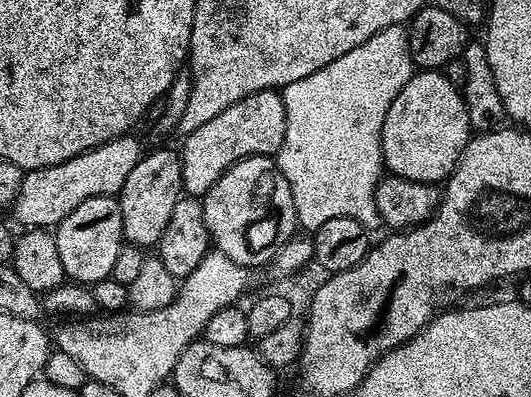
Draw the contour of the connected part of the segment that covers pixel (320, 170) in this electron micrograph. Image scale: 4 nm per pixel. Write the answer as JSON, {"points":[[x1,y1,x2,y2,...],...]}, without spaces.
{"points":[[402,24,389,26,385,30,373,34,373,38,365,38,365,42,361,42,361,46,353,46,353,50,349,50,349,54,341,54,341,58,329,62,329,66,321,66,321,70,309,74,309,78,301,78,297,82,289,82,289,86,281,89,285,110,287,111,287,129,285,130,285,138,281,142,277,153,277,163,281,174,285,174,285,182,289,182,289,190,293,190,295,219,300,229,308,228,308,230,303,230,313,234,318,228,325,226,325,222,329,222,333,218,353,218,357,222,361,222,361,226,368,230,374,230,377,226,380,227,381,221,377,214,375,191,380,180,385,175,381,130,385,126,385,114,389,114,389,106,393,106,393,98,397,98,397,94,401,94,401,90,405,90,405,86,411,81,411,77,417,71,415,64,411,61,407,33,408,29]]}

